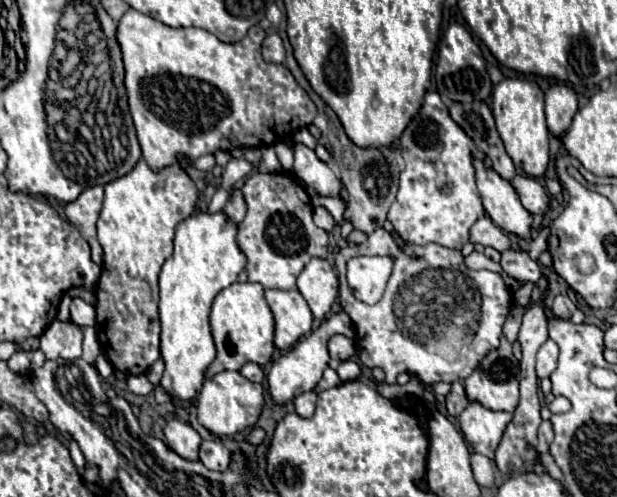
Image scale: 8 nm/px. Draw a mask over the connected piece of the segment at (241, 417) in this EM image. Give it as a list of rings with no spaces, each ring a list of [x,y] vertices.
[[[224,370],[224,372],[204,380],[204,386],[196,398],[198,422],[216,436],[232,436],[232,434],[252,428],[260,418],[264,404],[266,404],[266,400],[264,400],[262,384],[250,382],[240,372]]]

